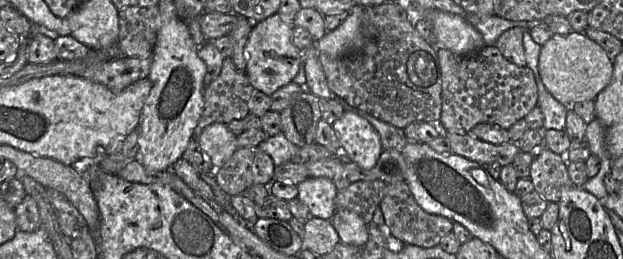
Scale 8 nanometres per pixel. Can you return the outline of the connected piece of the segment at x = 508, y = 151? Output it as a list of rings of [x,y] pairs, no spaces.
[[[445,132],[445,134],[441,136],[447,137],[447,139],[449,140],[451,153],[462,156],[466,159],[475,161],[485,166],[491,162],[498,162],[504,167],[508,164],[512,164],[514,158],[519,153],[521,153],[519,147],[516,145],[516,143],[513,142],[508,142],[501,145],[495,145],[492,143],[482,141],[480,139],[476,139],[470,134],[456,134],[456,133],[448,133],[448,132]]]

